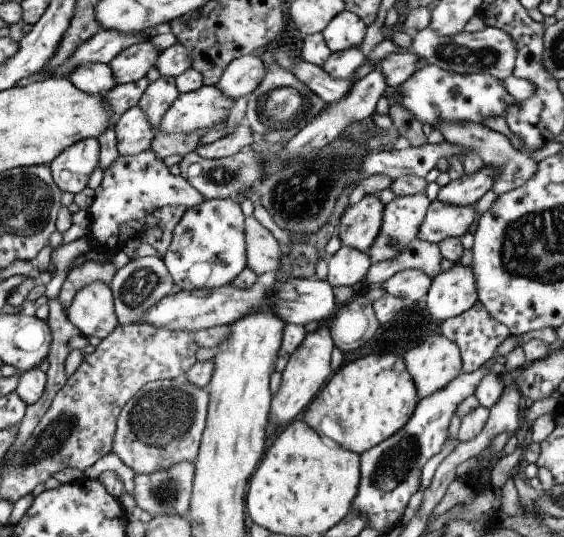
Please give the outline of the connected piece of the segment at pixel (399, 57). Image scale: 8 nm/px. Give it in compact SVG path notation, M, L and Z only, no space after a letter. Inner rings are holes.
M397 49L394 53L388 53L378 64L379 71L385 80L388 90L392 90L402 84L415 72L417 55L409 50Z

